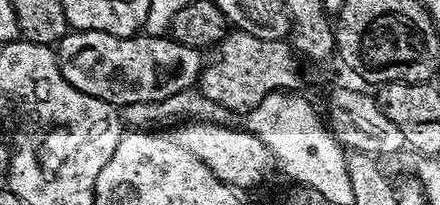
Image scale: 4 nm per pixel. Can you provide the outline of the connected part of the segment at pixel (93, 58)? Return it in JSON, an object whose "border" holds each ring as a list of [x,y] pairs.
{"border":[[[70,30],[55,45],[62,78],[82,94],[98,98],[117,110],[132,103],[158,103],[197,83],[206,63],[201,49],[182,46],[171,35],[115,36],[102,30]]]}

